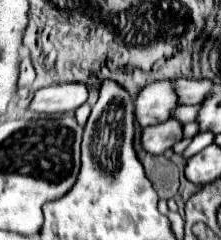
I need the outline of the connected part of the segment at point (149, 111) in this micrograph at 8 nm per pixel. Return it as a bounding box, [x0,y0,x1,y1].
[135,80,181,126]

